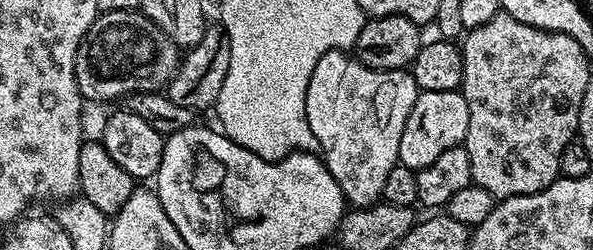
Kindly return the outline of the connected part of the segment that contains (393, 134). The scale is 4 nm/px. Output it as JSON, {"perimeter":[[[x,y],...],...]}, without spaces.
{"perimeter":[[[344,50],[328,51],[323,53],[323,57],[319,57],[319,65],[315,65],[315,73],[311,73],[307,85],[305,119],[311,125],[311,133],[315,133],[325,168],[329,170],[331,177],[335,177],[350,208],[371,207],[381,199],[387,173],[398,166],[403,125],[407,125],[407,117],[418,94],[415,77],[408,70],[371,69]]]}

